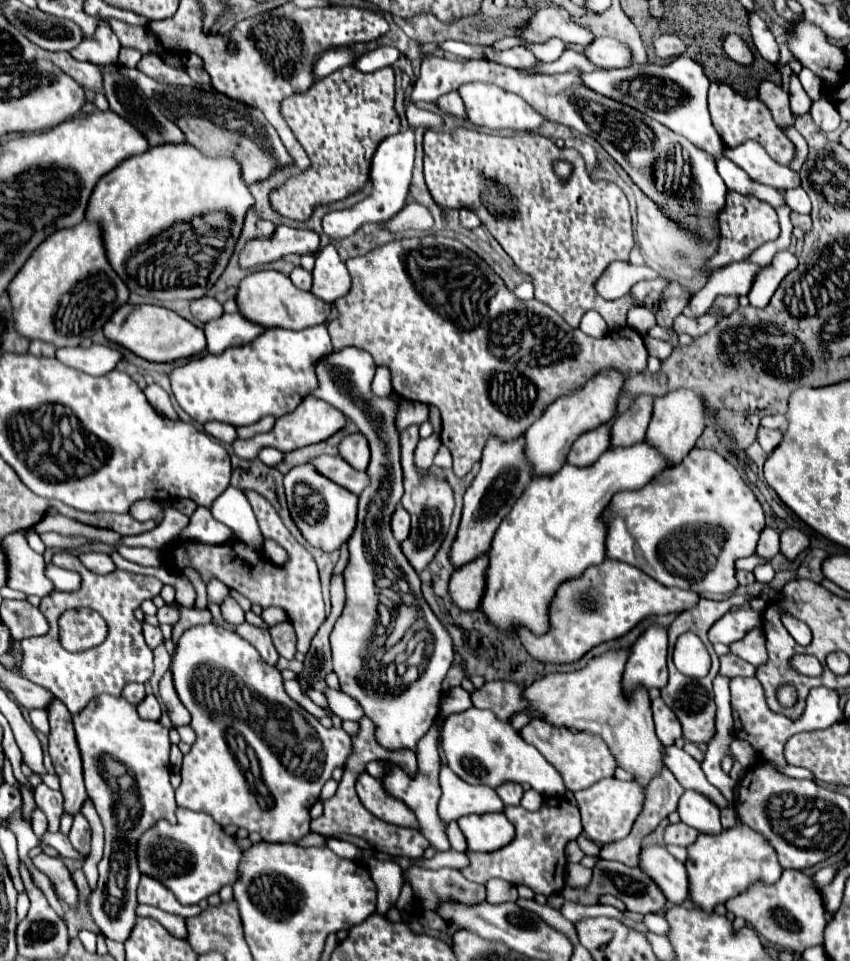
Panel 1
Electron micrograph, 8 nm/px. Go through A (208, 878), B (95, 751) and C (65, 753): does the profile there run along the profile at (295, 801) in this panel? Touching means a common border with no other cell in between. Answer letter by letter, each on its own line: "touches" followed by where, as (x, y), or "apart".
A: touches (203, 813)
B: touches (175, 799)
C: apart

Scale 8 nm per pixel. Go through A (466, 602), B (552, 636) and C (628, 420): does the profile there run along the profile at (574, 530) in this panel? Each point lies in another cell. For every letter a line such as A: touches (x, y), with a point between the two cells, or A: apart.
A: touches (485, 580)
B: touches (552, 600)
C: touches (628, 445)

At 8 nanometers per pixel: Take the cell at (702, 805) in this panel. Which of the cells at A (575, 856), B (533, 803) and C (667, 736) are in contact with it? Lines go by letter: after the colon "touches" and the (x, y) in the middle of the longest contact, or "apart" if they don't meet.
A: apart
B: apart
C: apart

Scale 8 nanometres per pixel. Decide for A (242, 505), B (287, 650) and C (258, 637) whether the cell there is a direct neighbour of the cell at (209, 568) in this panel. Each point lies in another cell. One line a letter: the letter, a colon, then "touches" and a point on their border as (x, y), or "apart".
A: touches (254, 514)
B: touches (294, 633)
C: apart

